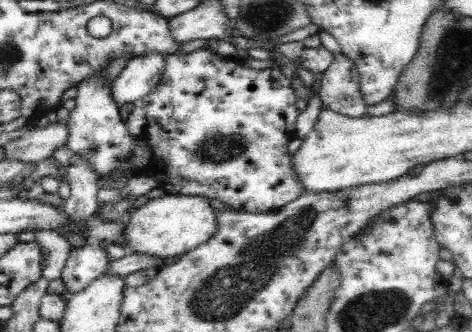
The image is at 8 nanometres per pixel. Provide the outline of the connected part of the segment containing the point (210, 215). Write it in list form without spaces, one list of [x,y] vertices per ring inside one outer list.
[[[162,195],[154,200],[143,200],[129,213],[129,221],[125,224],[125,246],[127,251],[140,253],[156,259],[173,261],[175,256],[187,254],[197,246],[204,244],[214,236],[217,229],[216,208],[204,195]]]

